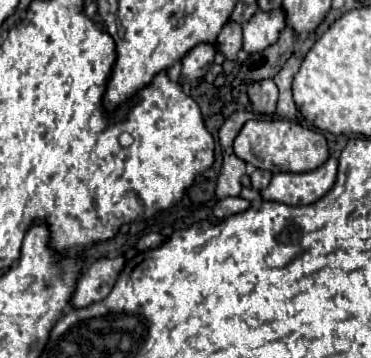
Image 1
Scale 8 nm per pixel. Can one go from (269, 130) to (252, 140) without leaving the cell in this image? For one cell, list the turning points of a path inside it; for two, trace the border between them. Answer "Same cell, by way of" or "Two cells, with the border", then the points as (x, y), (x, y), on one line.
Same cell, by way of (251, 131)

